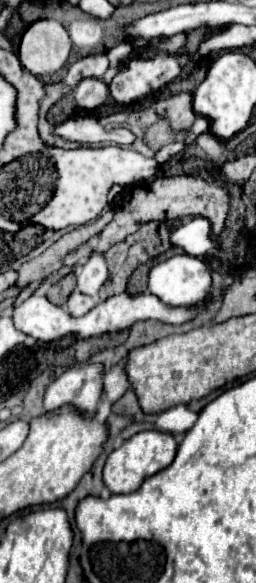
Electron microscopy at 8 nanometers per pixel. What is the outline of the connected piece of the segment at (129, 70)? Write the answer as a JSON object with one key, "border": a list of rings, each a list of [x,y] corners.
{"border":[[[176,34],[172,38],[166,38],[160,46],[158,46],[158,56],[152,60],[142,60],[142,58],[134,58],[128,62],[126,68],[120,70],[120,74],[112,80],[110,84],[110,94],[114,96],[116,102],[120,104],[130,104],[136,100],[142,100],[148,94],[154,94],[156,90],[160,90],[162,86],[166,86],[168,82],[172,82],[178,74],[180,74],[180,64],[178,58],[184,50],[186,44],[186,34]]]}

